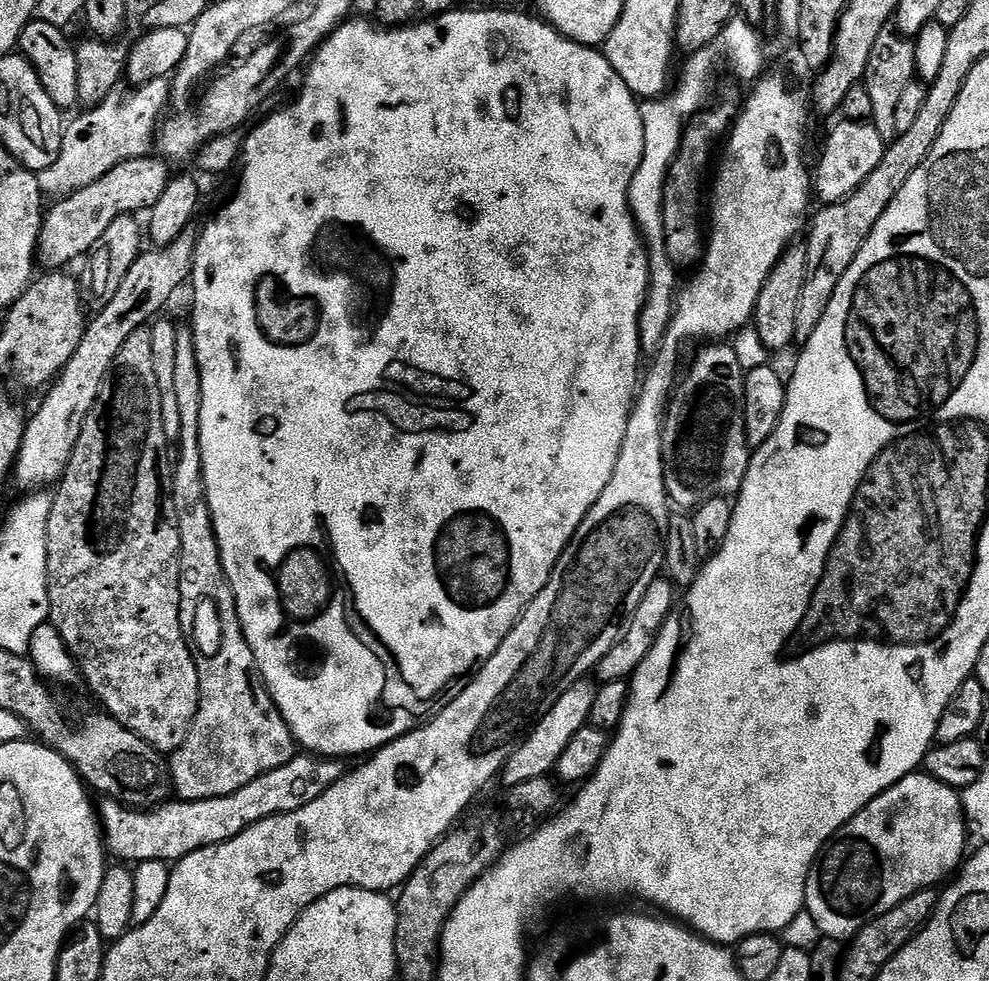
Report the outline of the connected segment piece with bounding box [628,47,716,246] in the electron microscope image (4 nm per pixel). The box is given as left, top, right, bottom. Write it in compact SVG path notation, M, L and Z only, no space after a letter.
M711 47L703 48L697 52L691 53L687 57L688 60L684 64L684 69L679 69L678 80L680 76L680 85L673 87L671 91L659 98L648 98L640 104L640 113L642 114L642 122L644 123L644 137L646 138L646 146L642 154L642 162L638 166L638 170L634 174L634 178L630 182L630 190L628 191L628 199L632 205L632 215L636 217L636 223L643 235L645 245L652 246L658 240L658 221L660 219L660 206L664 195L664 183L668 177L668 168L672 165L672 160L678 154L680 149L680 138L684 135L686 121L695 116L709 103L710 96L708 91L712 88L712 75L716 72L716 60L712 57L713 49Z

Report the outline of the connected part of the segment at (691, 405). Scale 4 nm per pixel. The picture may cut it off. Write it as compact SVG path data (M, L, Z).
M712 342L692 360L688 373L679 377L668 401L668 411L664 414L664 490L669 501L680 510L695 510L706 502L723 496L737 495L746 478L750 459L750 449L744 429L744 374L745 369L738 362L735 347L728 342Z

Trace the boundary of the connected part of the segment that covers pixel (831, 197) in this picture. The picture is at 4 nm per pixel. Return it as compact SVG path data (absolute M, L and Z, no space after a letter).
M841 119L828 132L820 161L814 164L814 196L821 205L837 204L846 199L870 174L874 174L878 162L882 162L886 141L871 122L854 122Z

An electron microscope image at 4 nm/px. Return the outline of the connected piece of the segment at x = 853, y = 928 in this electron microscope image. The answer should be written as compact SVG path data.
M913 774L902 778L894 786L890 786L882 794L875 796L863 810L858 814L854 814L854 818L850 818L850 822L846 822L846 826L842 826L842 830L838 830L833 834L827 846L820 851L820 857L812 864L812 869L806 882L804 903L807 915L812 915L812 920L816 923L817 930L821 932L819 935L837 942L847 941L849 938L859 934L874 917L886 914L886 910L894 910L894 906L898 906L898 902L910 898L910 894L918 894L918 890L923 888L936 888L943 885L961 867L962 861L965 859L964 843L968 840L968 832L964 829L964 824L966 825L966 817L961 793L955 788L938 782L933 776L927 774Z

